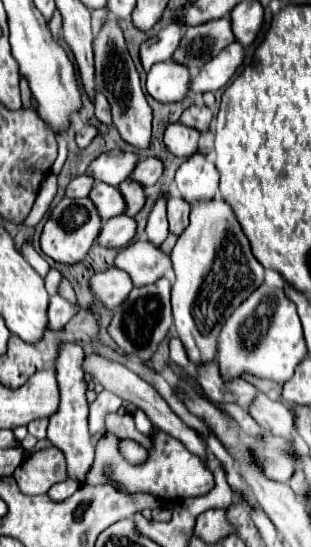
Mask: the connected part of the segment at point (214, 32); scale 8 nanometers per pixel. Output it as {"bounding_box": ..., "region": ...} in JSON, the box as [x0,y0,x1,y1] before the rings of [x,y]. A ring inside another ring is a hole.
{"bounding_box":[172,18,232,72],"region":[[[228,18],[212,20],[208,24],[186,28],[180,46],[172,54],[172,62],[186,66],[190,72],[200,70],[206,62],[210,62],[224,46],[232,44],[232,28],[228,26]]]}

